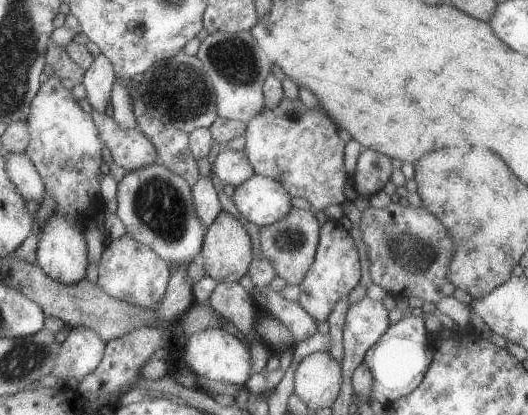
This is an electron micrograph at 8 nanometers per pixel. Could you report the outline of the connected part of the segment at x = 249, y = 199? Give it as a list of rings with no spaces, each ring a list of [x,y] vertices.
[[[260,174],[236,186],[231,195],[239,215],[258,228],[286,217],[292,208],[290,198],[277,181]]]

